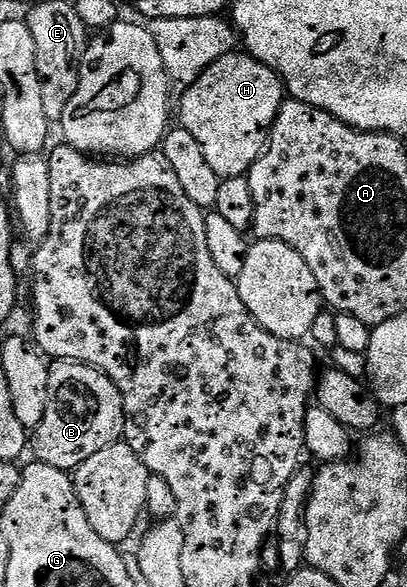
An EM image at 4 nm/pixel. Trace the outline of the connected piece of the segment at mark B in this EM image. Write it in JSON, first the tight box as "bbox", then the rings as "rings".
{"bbox":[30,359,124,472],"rings":[[[57,359],[49,362],[48,404],[46,417],[34,428],[30,451],[35,462],[54,465],[54,469],[75,472],[82,461],[102,453],[110,445],[124,439],[124,402],[122,393],[97,369],[85,363]]]}

